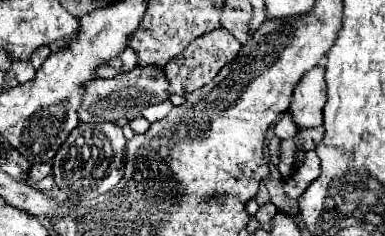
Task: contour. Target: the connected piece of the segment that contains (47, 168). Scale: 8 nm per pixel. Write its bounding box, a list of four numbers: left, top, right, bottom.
[28,163,52,183]

